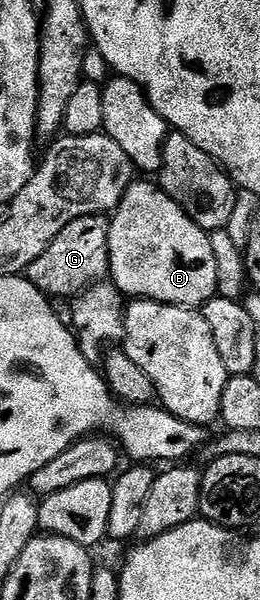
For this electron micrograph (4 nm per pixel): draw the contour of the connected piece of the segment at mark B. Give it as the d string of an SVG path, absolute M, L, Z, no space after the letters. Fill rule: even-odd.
M141 179L130 186L113 217L110 268L113 284L131 299L202 307L219 292L219 260L215 254L215 241L207 238L210 237L208 230L200 227L163 188L147 181L150 180Z

